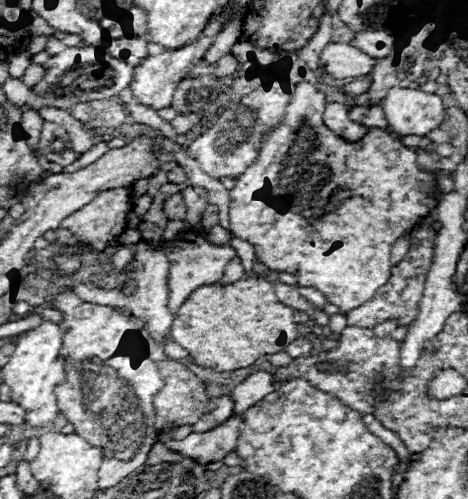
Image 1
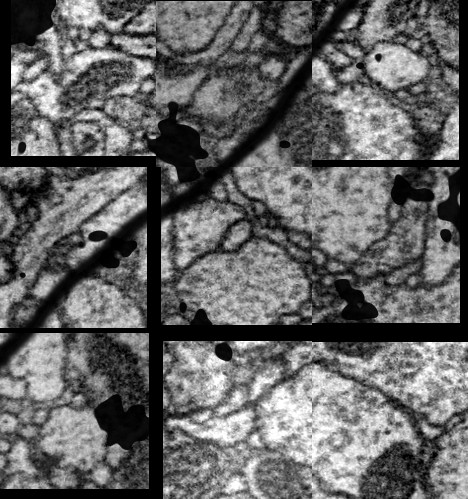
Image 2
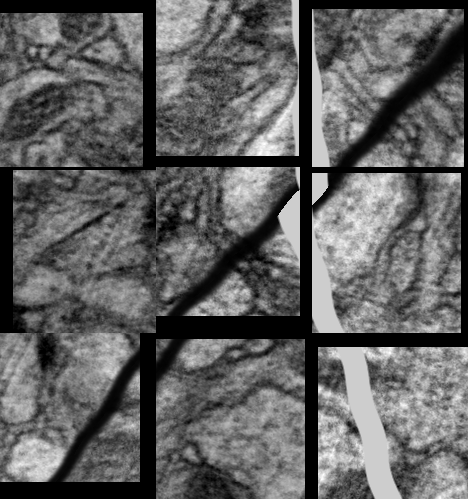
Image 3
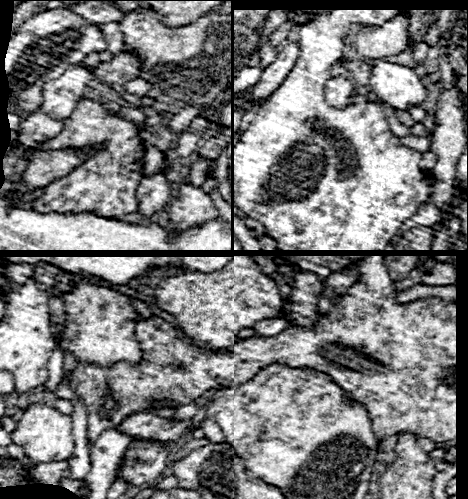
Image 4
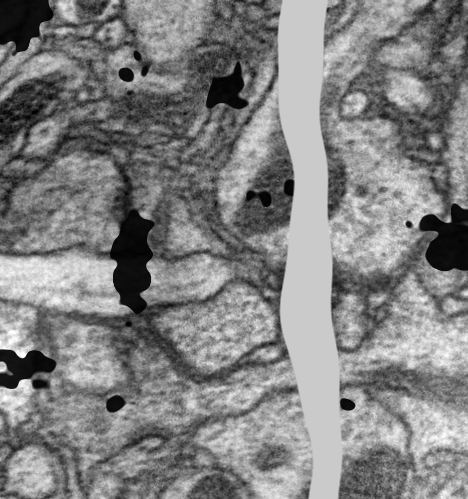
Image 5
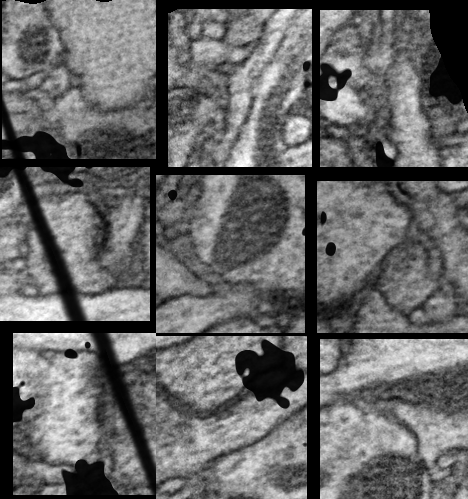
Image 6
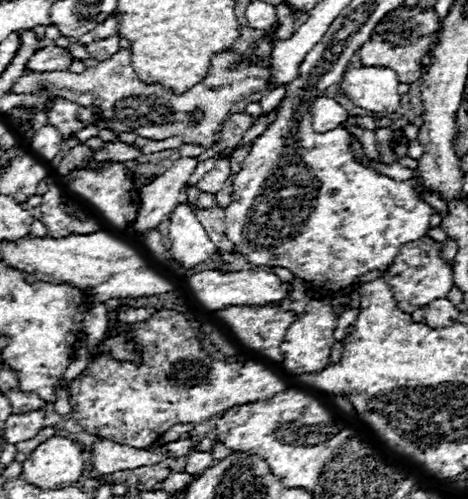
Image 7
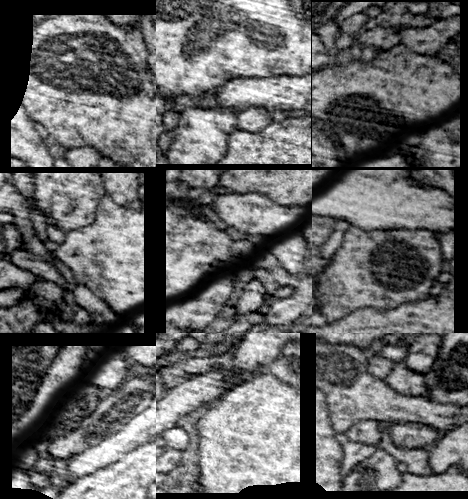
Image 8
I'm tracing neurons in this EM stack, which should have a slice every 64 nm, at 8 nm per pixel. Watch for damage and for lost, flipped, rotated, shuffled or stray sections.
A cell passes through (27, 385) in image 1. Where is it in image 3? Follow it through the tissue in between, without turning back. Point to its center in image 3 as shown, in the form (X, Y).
(14, 373)

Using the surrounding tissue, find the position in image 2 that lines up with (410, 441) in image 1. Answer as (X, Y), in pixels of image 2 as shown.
(433, 416)

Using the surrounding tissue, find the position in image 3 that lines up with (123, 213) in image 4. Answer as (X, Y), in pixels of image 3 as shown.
(140, 265)

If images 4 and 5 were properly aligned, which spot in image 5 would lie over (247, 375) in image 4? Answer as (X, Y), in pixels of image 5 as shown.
(251, 401)

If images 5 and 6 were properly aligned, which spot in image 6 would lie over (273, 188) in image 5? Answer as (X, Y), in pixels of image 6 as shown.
(248, 218)

